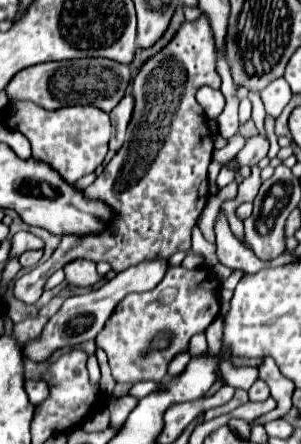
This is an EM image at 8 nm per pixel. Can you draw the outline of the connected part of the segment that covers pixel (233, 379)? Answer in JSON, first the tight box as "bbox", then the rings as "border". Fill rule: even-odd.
{"bbox":[220,360,258,390],"border":[[[226,360],[222,362],[220,367],[225,383],[235,389],[248,390],[254,384],[254,380],[258,378],[258,372],[254,366],[235,367],[230,360]]]}

